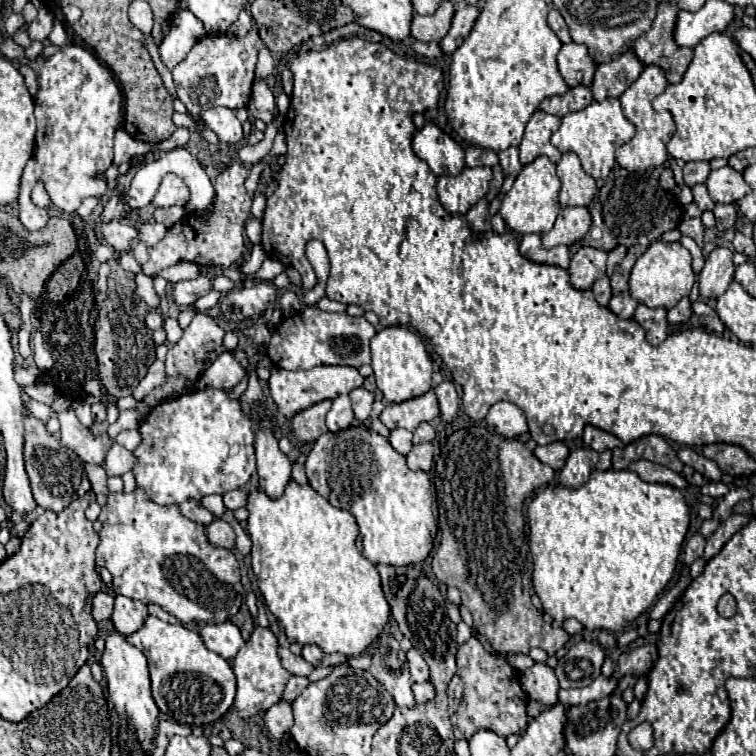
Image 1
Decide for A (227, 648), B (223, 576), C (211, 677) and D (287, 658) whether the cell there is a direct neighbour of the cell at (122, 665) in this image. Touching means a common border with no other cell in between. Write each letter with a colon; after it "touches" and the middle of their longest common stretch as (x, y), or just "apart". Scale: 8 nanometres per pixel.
A: apart
B: apart
C: touches (148, 672)
D: apart

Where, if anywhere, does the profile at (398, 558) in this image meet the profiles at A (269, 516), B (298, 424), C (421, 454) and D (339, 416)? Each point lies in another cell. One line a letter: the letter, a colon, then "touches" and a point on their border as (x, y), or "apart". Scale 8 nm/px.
A: touches (351, 515)
B: touches (320, 435)
C: touches (412, 469)
D: touches (339, 430)

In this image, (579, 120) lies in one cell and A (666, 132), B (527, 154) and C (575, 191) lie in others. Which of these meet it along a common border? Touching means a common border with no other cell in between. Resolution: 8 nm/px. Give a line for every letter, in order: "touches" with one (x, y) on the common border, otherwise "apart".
A: touches (631, 136)
B: touches (556, 145)
C: touches (581, 163)

